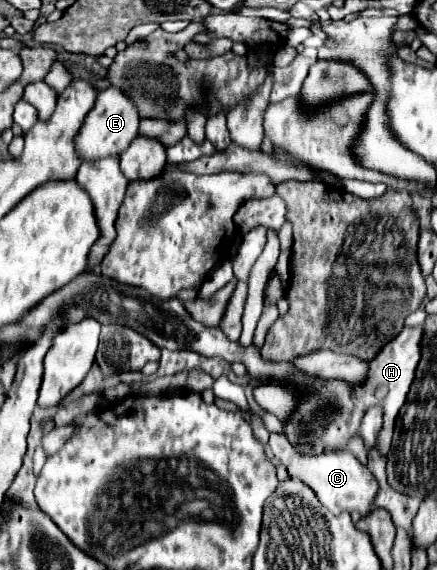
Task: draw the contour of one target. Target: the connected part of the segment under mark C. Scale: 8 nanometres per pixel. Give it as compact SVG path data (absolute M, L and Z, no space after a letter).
M272 432L270 434L270 440L268 440L274 456L286 464L288 472L290 472L290 478L298 478L302 480L304 484L308 484L316 496L320 496L320 502L340 514L340 512L352 512L352 510L358 510L362 516L368 516L370 510L374 508L374 500L376 500L376 494L380 490L380 484L378 480L374 478L372 470L368 468L368 464L362 464L352 452L348 450L342 450L342 452L334 452L334 454L322 454L322 456L312 456L312 454L298 454L290 442L284 438L284 434L278 434L278 432Z

